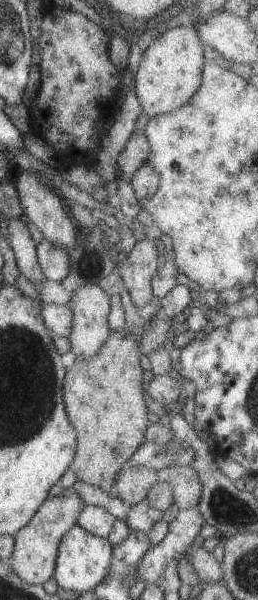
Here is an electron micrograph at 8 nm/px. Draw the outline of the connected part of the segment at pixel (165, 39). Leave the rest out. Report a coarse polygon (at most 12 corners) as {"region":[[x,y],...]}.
{"region":[[195,25],[148,45],[134,75],[142,112],[183,106],[206,51]]}

